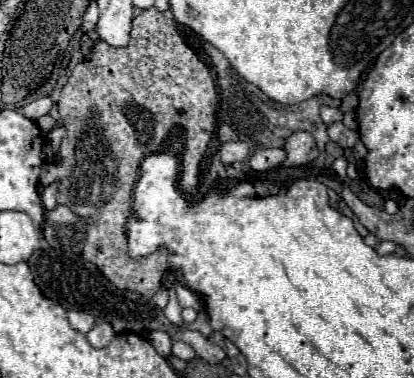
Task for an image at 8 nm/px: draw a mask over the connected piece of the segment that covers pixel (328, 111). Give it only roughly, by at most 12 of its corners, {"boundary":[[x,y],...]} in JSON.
{"boundary":[[326,106],[320,108],[326,126],[340,122],[344,116],[338,108]]}

